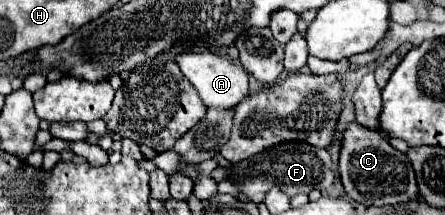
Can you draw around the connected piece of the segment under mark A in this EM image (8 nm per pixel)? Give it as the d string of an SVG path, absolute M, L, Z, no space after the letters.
M203 49L203 51L185 51L177 55L177 63L181 67L181 71L185 73L185 77L191 81L191 85L197 89L201 101L207 107L221 107L221 109L233 109L237 107L247 95L247 71L233 63L229 57L213 53L211 49Z

